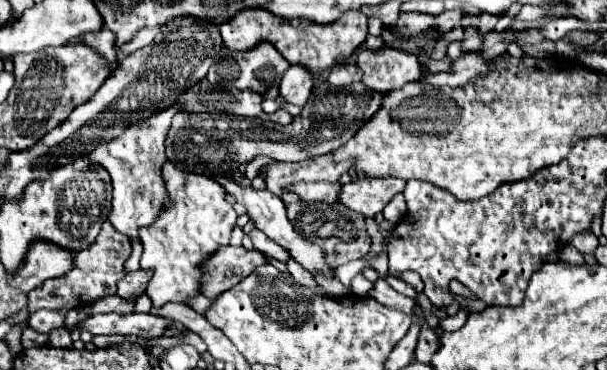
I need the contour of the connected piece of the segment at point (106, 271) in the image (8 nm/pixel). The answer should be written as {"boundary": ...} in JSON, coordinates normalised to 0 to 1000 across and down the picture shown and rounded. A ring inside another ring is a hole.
{"boundary":[[[173,600],[157,659],[150,670],[130,681],[120,697],[120,730],[114,730],[110,741],[104,741],[97,751],[74,757],[64,778],[48,789],[48,816],[44,816],[48,843],[61,843],[68,832],[81,832],[81,838],[124,832],[133,816],[150,816],[150,811],[163,811],[180,795],[189,795],[193,762],[206,746],[203,714],[213,697],[213,686],[216,686],[213,643],[203,632],[193,632],[193,622],[183,611],[183,600]]]}

